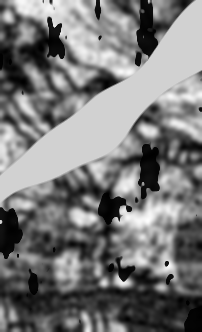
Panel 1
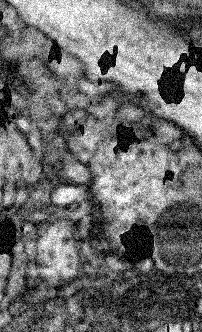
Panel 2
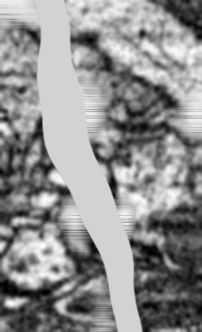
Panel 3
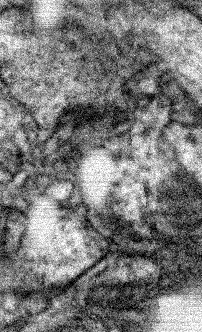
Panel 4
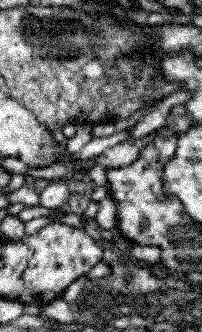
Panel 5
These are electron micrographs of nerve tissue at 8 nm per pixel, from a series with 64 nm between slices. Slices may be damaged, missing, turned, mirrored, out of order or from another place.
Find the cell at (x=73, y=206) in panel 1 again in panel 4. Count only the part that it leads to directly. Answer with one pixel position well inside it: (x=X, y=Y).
(x=59, y=192)

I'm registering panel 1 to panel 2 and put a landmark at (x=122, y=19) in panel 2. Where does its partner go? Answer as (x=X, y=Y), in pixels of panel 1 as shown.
(x=120, y=16)

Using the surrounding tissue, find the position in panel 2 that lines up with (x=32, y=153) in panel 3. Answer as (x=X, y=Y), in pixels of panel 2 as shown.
(x=54, y=148)

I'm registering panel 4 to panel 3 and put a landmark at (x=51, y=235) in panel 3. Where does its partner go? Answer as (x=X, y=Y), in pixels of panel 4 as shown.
(x=71, y=227)

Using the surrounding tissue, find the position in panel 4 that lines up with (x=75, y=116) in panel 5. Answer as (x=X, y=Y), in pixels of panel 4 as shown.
(x=74, y=111)

